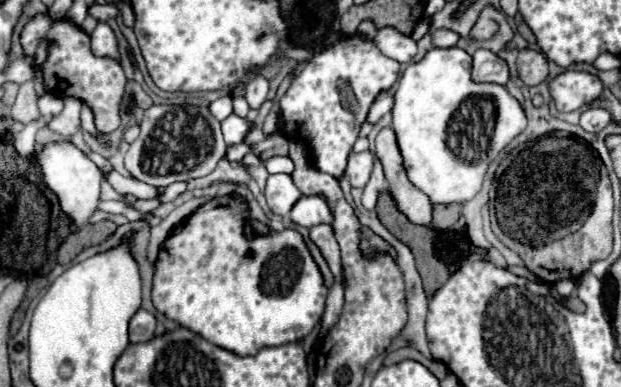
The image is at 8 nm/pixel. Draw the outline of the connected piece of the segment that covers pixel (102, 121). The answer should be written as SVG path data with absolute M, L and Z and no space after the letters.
M35 16L21 32L21 44L25 54L35 56L39 40L47 38L51 42L49 58L43 66L47 92L55 96L75 96L87 102L95 110L95 124L99 132L113 132L119 126L119 104L125 94L127 78L121 64L113 58L97 58L89 48L89 36L75 24L61 20L51 22L49 16Z

